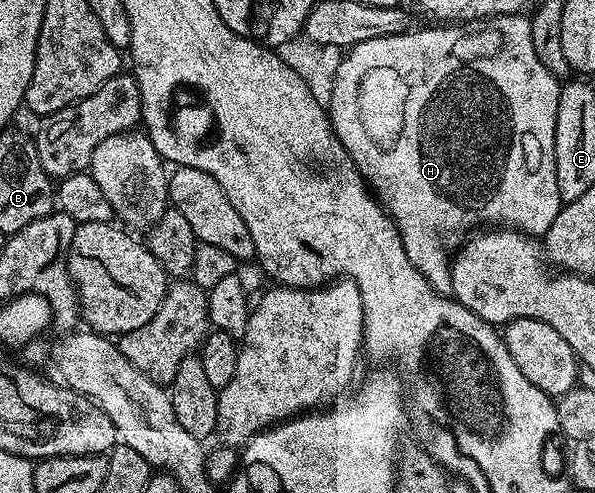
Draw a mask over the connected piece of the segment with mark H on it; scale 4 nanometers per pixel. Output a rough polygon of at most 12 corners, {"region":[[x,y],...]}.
{"region":[[529,16],[349,46],[330,126],[452,294],[564,202]]}

